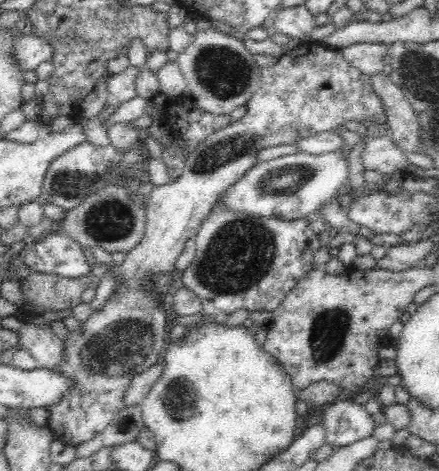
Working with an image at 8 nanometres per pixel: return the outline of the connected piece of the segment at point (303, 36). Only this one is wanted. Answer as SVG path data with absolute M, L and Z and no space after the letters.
M303 5L284 8L273 14L276 32L286 34L292 40L297 39L300 43L304 43L304 40L310 41L310 34L315 28L315 17Z

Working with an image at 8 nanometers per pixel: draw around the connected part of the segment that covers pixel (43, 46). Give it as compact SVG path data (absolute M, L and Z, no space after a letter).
M35 32L15 38L13 47L16 62L22 70L34 70L42 62L48 62L52 58L53 46Z

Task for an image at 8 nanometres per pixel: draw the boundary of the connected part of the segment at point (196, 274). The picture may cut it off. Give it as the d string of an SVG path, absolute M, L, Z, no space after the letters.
M225 192L222 194L218 194L218 198L216 198L216 202L214 202L214 206L212 206L212 210L208 212L208 216L201 222L200 228L195 237L196 250L194 254L194 260L190 262L190 266L186 266L184 268L182 274L182 282L183 286L186 287L189 291L192 291L200 299L202 314L205 317L209 318L217 318L223 317L231 312L246 309L251 312L258 312L259 310L276 310L280 306L280 303L286 298L288 292L299 283L299 280L302 277L306 277L311 270L316 268L313 263L314 254L318 252L320 246L319 236L312 231L310 227L310 223L306 220L306 218L299 218L296 220L280 220L273 218L266 218L262 216L251 216L248 212L239 212L239 210L229 210L225 204L223 204L223 196Z

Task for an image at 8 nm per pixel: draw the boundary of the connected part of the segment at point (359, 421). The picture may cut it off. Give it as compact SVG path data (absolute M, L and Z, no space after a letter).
M345 396L330 403L324 410L322 427L326 431L327 442L339 447L375 435L377 432L374 419L365 406Z

